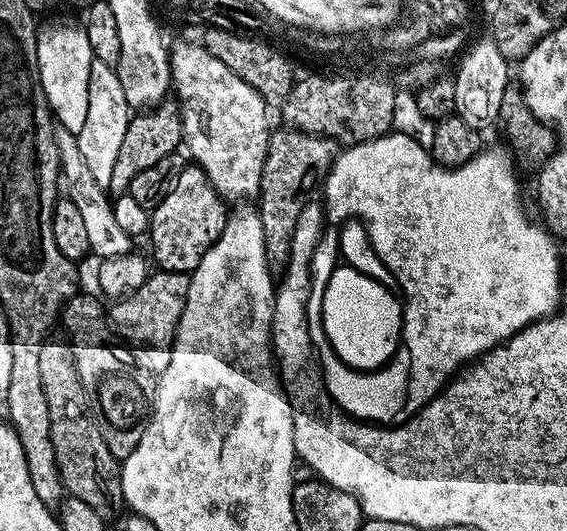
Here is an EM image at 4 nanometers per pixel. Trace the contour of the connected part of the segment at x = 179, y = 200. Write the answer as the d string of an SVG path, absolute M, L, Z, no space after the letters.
M186 165L182 176L149 216L147 239L153 242L151 259L160 270L191 273L203 261L203 253L219 241L227 218L226 200L211 185L207 173L196 165Z

